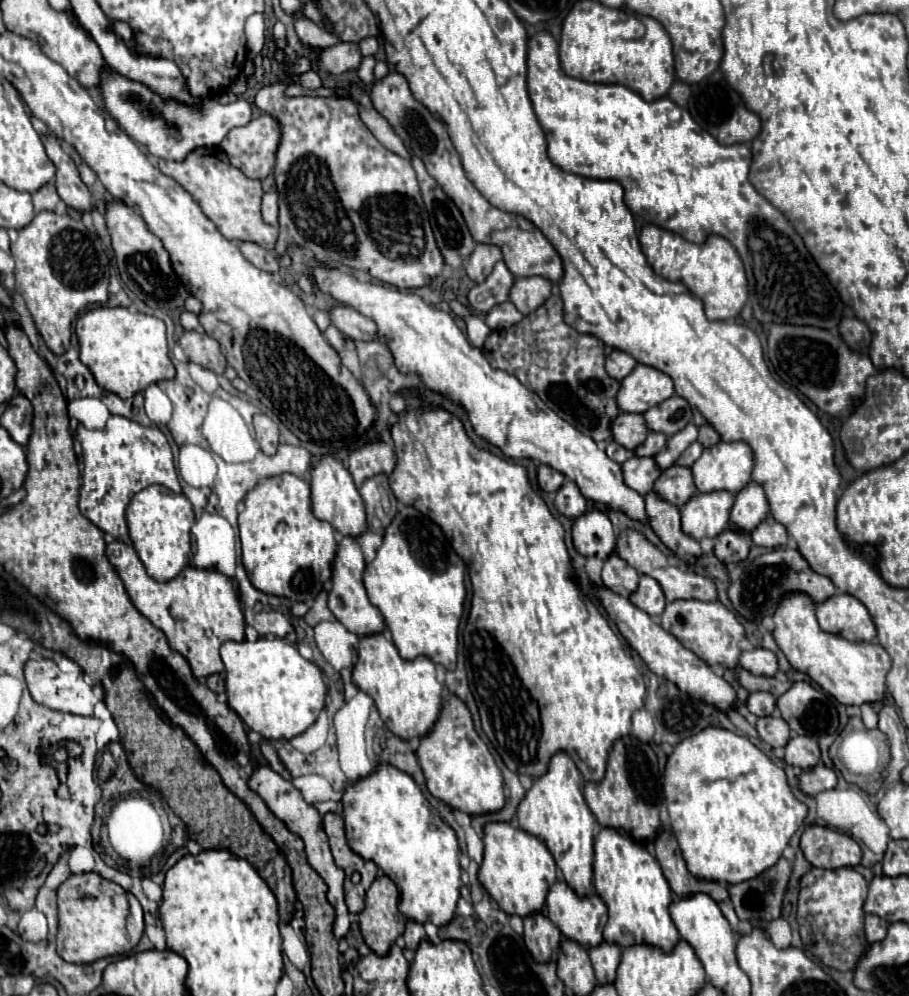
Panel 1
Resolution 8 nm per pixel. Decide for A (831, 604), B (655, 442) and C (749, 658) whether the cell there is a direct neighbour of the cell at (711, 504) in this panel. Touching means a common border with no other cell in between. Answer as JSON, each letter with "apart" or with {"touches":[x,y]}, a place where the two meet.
{"A":"apart","B":"apart","C":"apart"}

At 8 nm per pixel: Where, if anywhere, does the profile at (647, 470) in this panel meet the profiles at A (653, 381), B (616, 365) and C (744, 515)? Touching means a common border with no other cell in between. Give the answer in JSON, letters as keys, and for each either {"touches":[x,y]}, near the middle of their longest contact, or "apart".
{"A":"apart","B":"apart","C":"apart"}

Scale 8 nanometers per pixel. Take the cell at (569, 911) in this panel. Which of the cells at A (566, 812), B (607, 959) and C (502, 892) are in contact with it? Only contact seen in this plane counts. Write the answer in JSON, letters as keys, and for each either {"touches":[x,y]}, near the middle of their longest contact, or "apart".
{"A":{"touches":[574,887]},"B":{"touches":[595,945]},"C":{"touches":[547,892]}}

